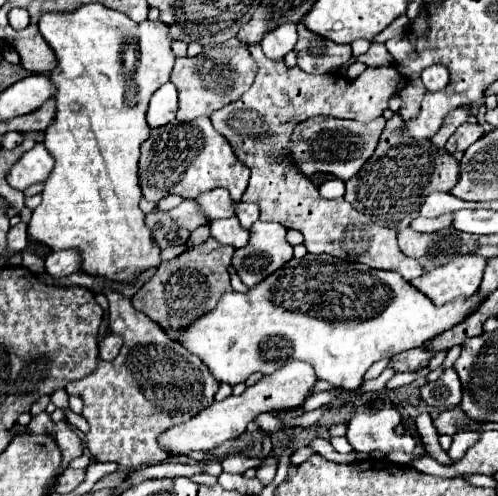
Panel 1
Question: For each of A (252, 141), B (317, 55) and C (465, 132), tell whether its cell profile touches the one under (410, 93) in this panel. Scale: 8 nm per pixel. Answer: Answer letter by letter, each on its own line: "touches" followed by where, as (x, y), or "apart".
A: touches (403, 88)
B: apart
C: apart

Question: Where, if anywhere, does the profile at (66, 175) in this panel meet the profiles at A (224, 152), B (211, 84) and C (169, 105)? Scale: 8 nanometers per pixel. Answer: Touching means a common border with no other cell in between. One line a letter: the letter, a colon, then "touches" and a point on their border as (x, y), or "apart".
A: touches (138, 161)
B: touches (172, 68)
C: touches (148, 103)

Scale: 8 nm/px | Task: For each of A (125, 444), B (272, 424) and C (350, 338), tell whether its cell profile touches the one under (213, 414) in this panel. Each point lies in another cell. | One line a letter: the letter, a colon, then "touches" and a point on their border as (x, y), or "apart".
A: touches (176, 425)
B: touches (265, 412)
C: touches (296, 360)

